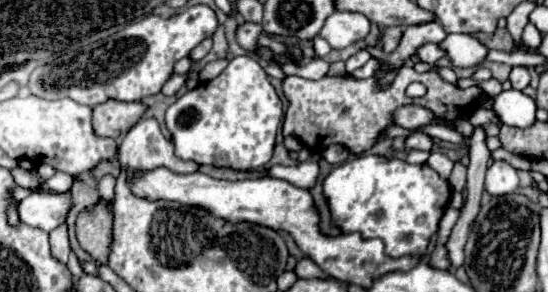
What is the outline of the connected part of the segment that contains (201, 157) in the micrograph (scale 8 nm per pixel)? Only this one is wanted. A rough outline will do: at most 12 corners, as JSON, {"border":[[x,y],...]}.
{"border":[[235,56],[165,114],[181,160],[263,170],[283,104]]}

